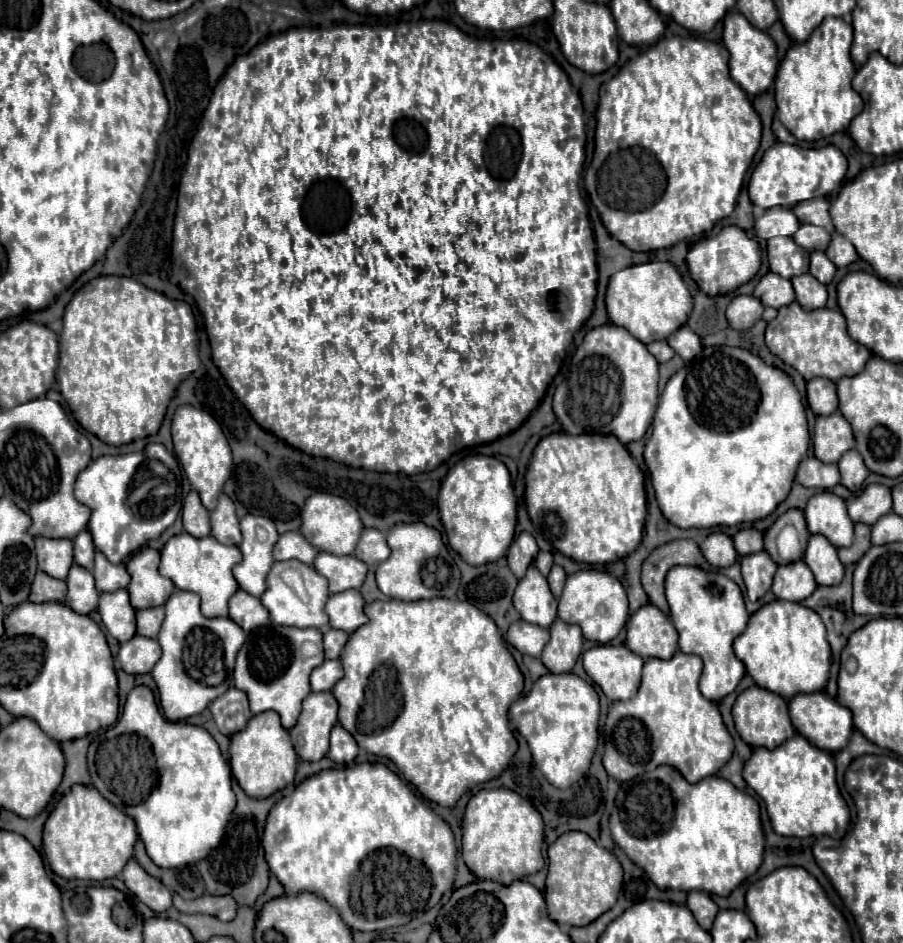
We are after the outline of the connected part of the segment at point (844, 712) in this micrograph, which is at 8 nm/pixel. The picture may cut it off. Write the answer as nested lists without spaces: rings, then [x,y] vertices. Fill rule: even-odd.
[[[803,693],[789,699],[789,715],[795,729],[809,739],[811,745],[825,749],[825,751],[839,751],[847,745],[849,735],[853,731],[851,711],[839,705],[835,699],[829,699],[825,693]]]

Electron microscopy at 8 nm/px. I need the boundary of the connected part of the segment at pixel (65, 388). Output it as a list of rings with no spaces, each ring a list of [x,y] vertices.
[[[103,275],[97,277],[89,283],[85,283],[75,295],[73,299],[67,303],[65,307],[65,315],[63,315],[63,331],[59,335],[59,367],[57,367],[57,383],[61,389],[61,395],[65,397],[73,417],[79,421],[79,425],[97,435],[101,441],[109,443],[109,445],[123,445],[123,443],[131,443],[135,439],[141,437],[149,437],[155,435],[161,427],[161,421],[165,417],[167,405],[171,401],[171,397],[175,395],[177,385],[195,369],[199,367],[199,351],[197,340],[197,326],[191,307],[185,301],[177,301],[177,299],[169,299],[167,295],[147,289],[143,283],[131,279],[131,277],[117,277],[117,275]]]

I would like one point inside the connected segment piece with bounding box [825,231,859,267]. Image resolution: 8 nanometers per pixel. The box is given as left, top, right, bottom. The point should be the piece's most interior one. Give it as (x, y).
(840, 251)

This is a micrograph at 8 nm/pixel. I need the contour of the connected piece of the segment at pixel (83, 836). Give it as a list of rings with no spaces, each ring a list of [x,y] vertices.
[[[73,785],[71,791],[57,801],[43,827],[43,851],[51,871],[65,879],[103,881],[115,877],[133,855],[135,841],[135,821],[103,799],[91,785]]]

